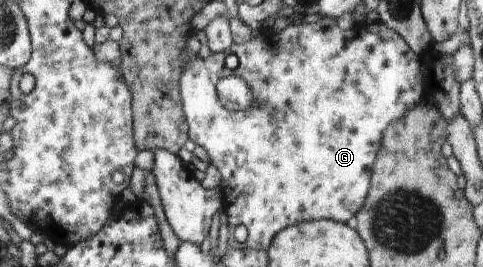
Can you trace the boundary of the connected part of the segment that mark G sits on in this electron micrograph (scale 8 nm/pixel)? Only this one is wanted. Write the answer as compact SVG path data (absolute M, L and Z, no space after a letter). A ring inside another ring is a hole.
M322 17L316 23L290 25L280 32L272 32L270 29L260 31L262 32L258 36L254 36L247 42L232 43L228 49L212 53L206 58L198 55L193 62L185 64L179 78L179 91L186 122L189 126L189 138L194 144L204 147L209 156L209 163L214 164L220 171L221 182L218 187L221 189L223 209L228 217L228 230L232 234L236 226L242 224L242 226L246 226L248 231L248 237L243 244L240 244L231 235L227 240L229 246L233 249L246 248L266 251L276 234L284 227L300 221L328 219L339 223L353 223L350 222L350 218L362 208L370 186L372 164L374 164L374 156L379 151L383 132L393 122L400 120L407 110L414 109L422 100L424 85L420 56L412 52L404 39L396 31L384 25L382 21L376 21L371 25L367 22L357 23L352 29L345 31L338 27L334 18ZM229 54L234 54L239 60L238 66L232 70L224 65L224 59ZM231 74L243 78L254 95L254 104L248 110L229 111L220 104L215 83Z

